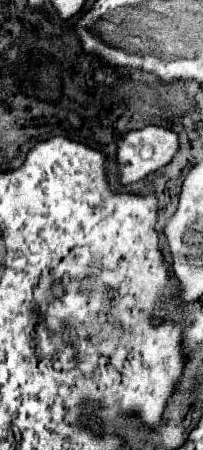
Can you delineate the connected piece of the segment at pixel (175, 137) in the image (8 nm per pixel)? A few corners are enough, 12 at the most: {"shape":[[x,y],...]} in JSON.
{"shape":[[160,125],[118,143],[120,181],[130,185],[176,155],[180,135]]}

